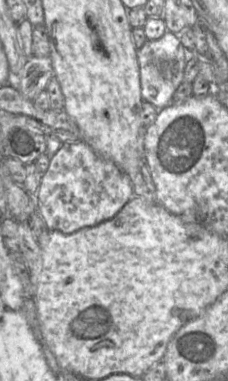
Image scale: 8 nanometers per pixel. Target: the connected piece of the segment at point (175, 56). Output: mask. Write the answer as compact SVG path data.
M166 31L159 39L147 39L137 50L142 100L158 110L167 107L171 103L173 94L183 83L184 70L190 55L193 53L187 51L178 35L170 31Z

